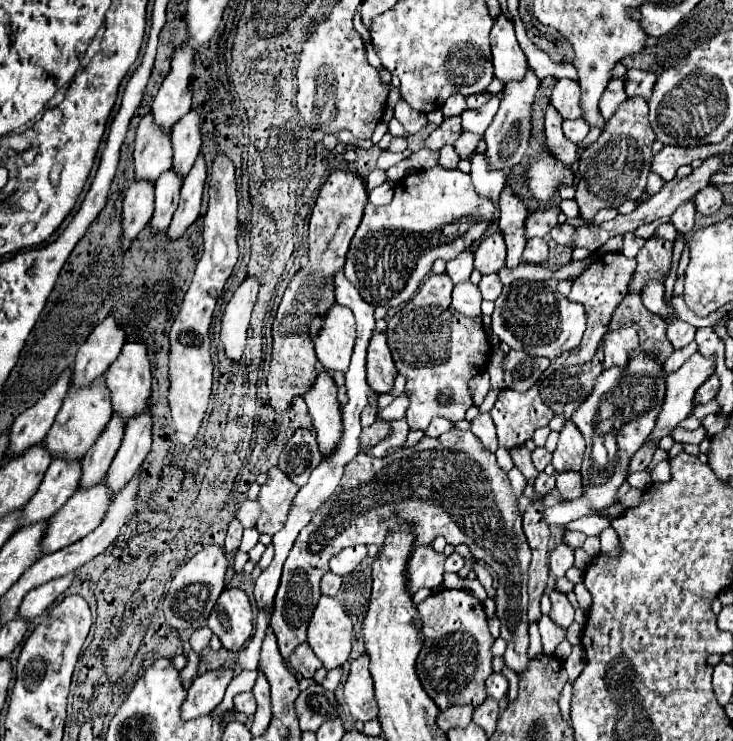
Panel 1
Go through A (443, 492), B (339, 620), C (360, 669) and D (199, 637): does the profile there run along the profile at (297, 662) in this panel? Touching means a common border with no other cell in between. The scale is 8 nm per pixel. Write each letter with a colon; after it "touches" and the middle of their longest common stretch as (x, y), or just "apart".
A: touches (294, 649)
B: touches (314, 652)
C: apart
D: apart

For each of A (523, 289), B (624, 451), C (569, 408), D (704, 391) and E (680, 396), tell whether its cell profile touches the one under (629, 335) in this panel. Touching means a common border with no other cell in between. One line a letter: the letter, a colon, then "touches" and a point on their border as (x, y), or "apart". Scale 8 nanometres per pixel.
A: apart
B: touches (627, 361)
C: touches (603, 355)
D: apart
E: apart

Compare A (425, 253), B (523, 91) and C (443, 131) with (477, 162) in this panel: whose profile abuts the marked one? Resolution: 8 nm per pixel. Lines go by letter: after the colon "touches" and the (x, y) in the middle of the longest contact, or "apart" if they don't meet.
A: touches (478, 193)
B: touches (492, 167)
C: apart

